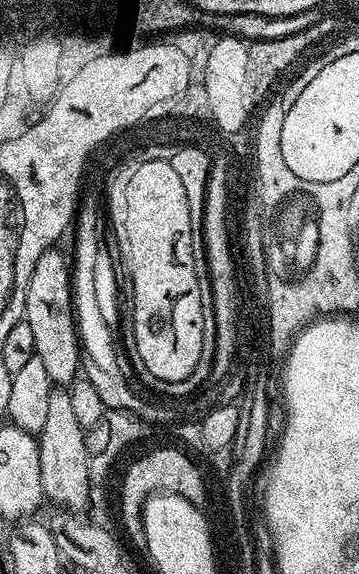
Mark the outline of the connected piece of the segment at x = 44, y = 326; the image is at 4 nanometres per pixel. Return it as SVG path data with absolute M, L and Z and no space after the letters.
M60 249L47 251L42 253L42 257L38 257L38 265L34 265L34 273L26 289L23 319L28 322L30 330L34 332L36 358L42 361L52 384L71 384L82 367L82 348L76 330L70 263L69 260L64 260Z

